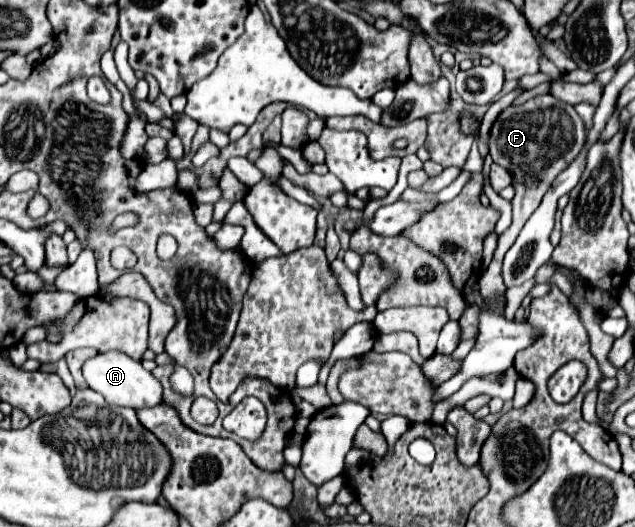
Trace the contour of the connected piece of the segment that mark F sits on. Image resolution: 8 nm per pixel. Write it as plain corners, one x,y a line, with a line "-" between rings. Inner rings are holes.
537,95
523,105
509,105
499,113
495,119
491,131
489,131
489,155
493,163
503,165
511,175
513,175
513,187
515,187
515,197
513,197
513,223
511,227
499,237
499,245
495,249
493,261
485,269
485,273
479,279
481,293
487,295
487,301
491,301
495,295
505,293
507,287
503,285
501,277
501,263
515,243
521,227
525,221
531,217
531,213
539,207
543,195
551,187
553,179
579,155
581,147
585,141
585,129
581,117
575,113
573,105
563,103
555,99
553,95

